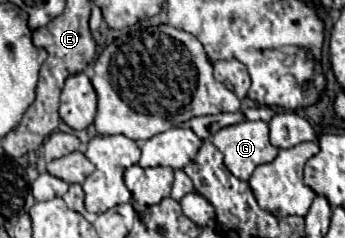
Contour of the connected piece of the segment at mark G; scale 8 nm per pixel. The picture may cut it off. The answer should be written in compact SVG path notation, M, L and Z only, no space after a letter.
M243 121L217 131L211 143L225 155L227 169L249 181L259 165L271 163L279 153L269 141L269 127L263 121Z

